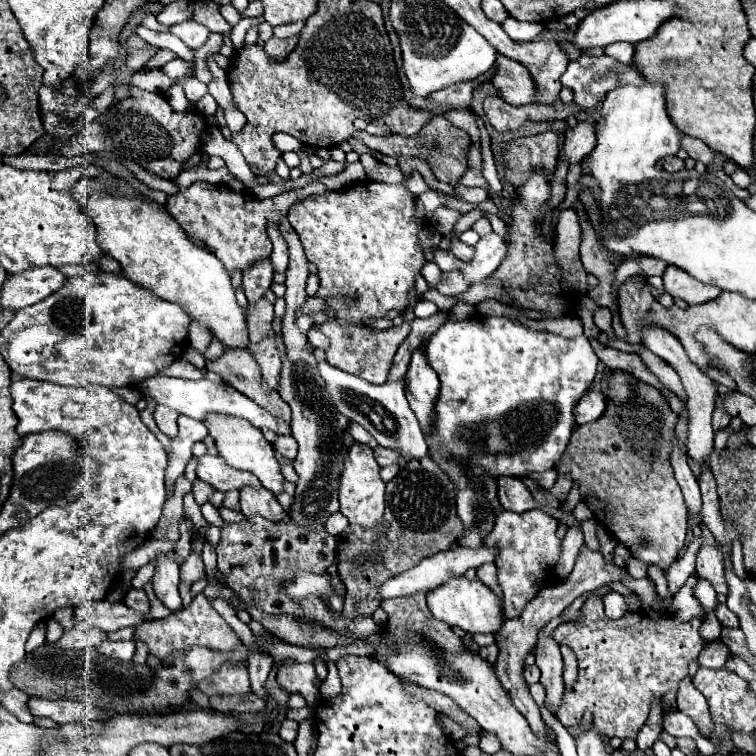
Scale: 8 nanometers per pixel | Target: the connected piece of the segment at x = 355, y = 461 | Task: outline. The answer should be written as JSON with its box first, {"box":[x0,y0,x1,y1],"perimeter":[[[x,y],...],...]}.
{"box":[340,444,388,532],"perimeter":[[[354,444],[348,450],[348,458],[344,460],[344,472],[340,476],[340,512],[350,520],[350,524],[358,524],[374,532],[386,530],[388,522],[384,520],[384,488],[386,484],[380,478],[380,466],[374,460],[372,448],[366,444]]]}

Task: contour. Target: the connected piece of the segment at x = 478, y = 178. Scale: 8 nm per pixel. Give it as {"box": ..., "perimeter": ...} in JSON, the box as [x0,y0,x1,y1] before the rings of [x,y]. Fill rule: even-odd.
{"box":[458,168,490,190],"perimeter":[[[468,168],[468,170],[466,170],[466,174],[462,176],[462,180],[460,180],[458,184],[464,184],[464,186],[480,186],[480,188],[490,190],[490,186],[488,186],[486,178],[484,178],[482,174],[478,174],[476,170],[472,170],[472,168]]]}

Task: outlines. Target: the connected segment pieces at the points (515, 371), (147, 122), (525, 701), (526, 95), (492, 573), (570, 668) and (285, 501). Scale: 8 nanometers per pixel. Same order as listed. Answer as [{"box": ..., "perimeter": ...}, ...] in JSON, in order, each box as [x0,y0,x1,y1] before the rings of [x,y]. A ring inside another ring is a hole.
[{"box":[426,316,598,476],"perimeter":[[[482,316],[482,318],[470,318],[470,320],[462,320],[462,322],[452,322],[446,320],[438,332],[430,338],[428,346],[426,346],[426,356],[430,366],[436,370],[438,378],[440,378],[440,398],[436,404],[436,428],[438,428],[438,436],[442,438],[442,446],[448,454],[452,454],[456,460],[462,460],[464,464],[472,464],[472,466],[484,466],[492,476],[526,476],[532,472],[544,472],[548,468],[554,468],[556,462],[560,460],[564,448],[568,446],[568,440],[572,436],[572,430],[576,428],[576,420],[574,420],[574,406],[578,404],[578,400],[582,398],[582,394],[590,388],[594,376],[596,376],[596,366],[598,366],[598,356],[594,354],[588,338],[576,336],[576,338],[562,338],[558,334],[550,334],[550,332],[542,332],[542,330],[534,330],[526,324],[514,322],[508,316]]]},{"box":[78,86,204,180],"perimeter":[[[130,86],[128,98],[116,100],[100,118],[90,122],[78,140],[78,156],[90,152],[110,152],[120,160],[132,160],[140,168],[174,180],[182,164],[198,150],[204,118],[198,112],[174,112],[162,94],[152,94]]]},{"box":[496,546,628,740],"perimeter":[[[584,546],[584,548],[580,550],[580,556],[576,558],[576,566],[574,566],[572,574],[570,574],[566,580],[562,580],[562,582],[554,584],[554,586],[542,588],[542,590],[526,604],[524,612],[522,612],[518,618],[506,620],[506,624],[504,624],[504,628],[506,628],[506,630],[504,630],[506,644],[500,646],[500,654],[498,654],[498,660],[496,660],[496,672],[498,672],[500,682],[502,682],[504,688],[508,690],[508,694],[510,694],[514,706],[522,712],[524,718],[528,720],[530,728],[532,728],[540,738],[550,740],[550,736],[548,736],[548,726],[546,726],[546,722],[542,720],[540,710],[538,710],[538,706],[536,706],[536,702],[534,702],[530,694],[529,685],[526,684],[526,680],[524,680],[524,676],[522,676],[524,658],[526,658],[526,654],[536,646],[536,634],[538,634],[538,630],[544,628],[552,618],[560,616],[560,614],[562,614],[578,596],[582,596],[584,592],[592,592],[592,590],[598,590],[598,588],[602,588],[602,586],[606,586],[606,584],[610,584],[610,582],[620,582],[620,580],[626,580],[626,578],[628,578],[628,570],[626,570],[626,568],[620,568],[620,566],[614,566],[614,564],[608,566],[608,564],[604,562],[604,558],[602,558],[600,552],[592,552],[590,548]]]},{"box":[492,54,538,106],"perimeter":[[[500,54],[496,60],[496,74],[492,76],[492,82],[498,88],[500,96],[512,106],[526,106],[538,102],[538,88],[532,74],[516,60]]]},{"box":[478,564,502,602],"perimeter":[[[484,564],[478,568],[478,578],[500,598],[502,602],[502,592],[500,592],[500,584],[496,580],[496,566],[494,564]]]},{"box":[562,646,578,684],"perimeter":[[[562,646],[562,658],[564,658],[564,684],[572,684],[578,676],[576,654],[568,646]]]},{"box":[278,482,294,512],"perimeter":[[[286,482],[286,488],[284,488],[282,496],[278,494],[278,502],[280,502],[282,508],[288,512],[288,508],[292,508],[292,500],[294,500],[294,484]]]}]

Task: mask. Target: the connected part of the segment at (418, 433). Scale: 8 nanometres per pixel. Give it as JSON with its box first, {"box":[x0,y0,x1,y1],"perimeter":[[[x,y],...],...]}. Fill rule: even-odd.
{"box":[318,362,428,466],"perimeter":[[[322,362],[318,364],[320,374],[324,376],[326,384],[328,384],[328,392],[332,396],[334,406],[338,408],[338,412],[342,412],[344,416],[348,416],[348,420],[356,420],[360,426],[364,426],[380,446],[388,446],[388,448],[398,448],[402,452],[400,458],[400,466],[406,466],[410,460],[416,458],[424,458],[428,454],[428,446],[424,442],[424,434],[418,426],[416,414],[412,412],[406,394],[404,394],[404,380],[398,382],[386,382],[382,386],[374,386],[366,380],[360,380],[358,376],[346,374],[338,368],[332,368],[330,364]],[[370,412],[376,412],[382,418],[382,426],[374,426],[374,422],[370,420]]]}

